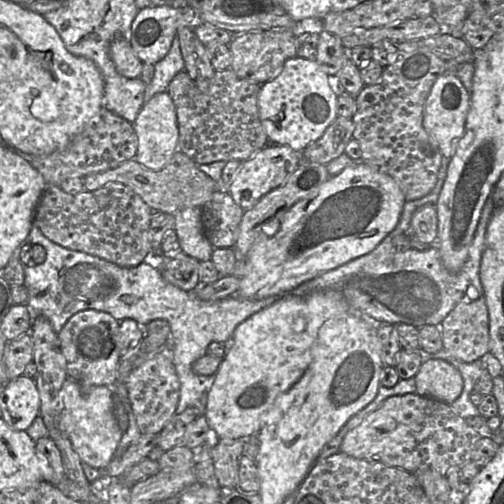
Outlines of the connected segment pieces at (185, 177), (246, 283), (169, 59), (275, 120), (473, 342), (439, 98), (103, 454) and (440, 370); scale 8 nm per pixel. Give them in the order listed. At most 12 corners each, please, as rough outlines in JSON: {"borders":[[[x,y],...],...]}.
{"borders":[[[178,150],[158,172],[131,159],[83,178],[121,183],[153,212],[201,207],[214,249],[233,248],[244,210]],[[355,162],[248,251],[237,295],[290,293],[370,253],[406,200]],[[176,35],[166,56],[154,64],[145,103],[165,92],[185,63]],[[286,60],[260,85],[268,143],[302,152],[337,118],[315,60]],[[485,296],[440,324],[443,349],[465,363],[489,353]],[[445,73],[430,89],[423,126],[451,159],[470,93]],[[69,377],[57,423],[81,461],[98,469],[124,433],[112,387]],[[425,359],[416,393],[450,405],[463,390],[457,368]]]}

